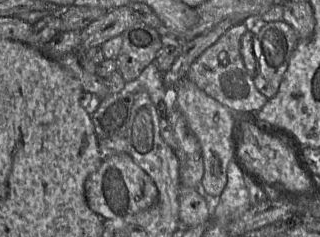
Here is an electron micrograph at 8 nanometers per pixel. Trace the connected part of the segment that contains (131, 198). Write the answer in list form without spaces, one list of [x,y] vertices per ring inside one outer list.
[[[129,153],[104,159],[85,184],[85,197],[90,209],[103,219],[132,215],[152,207],[158,199],[158,189],[152,178],[138,166]]]

